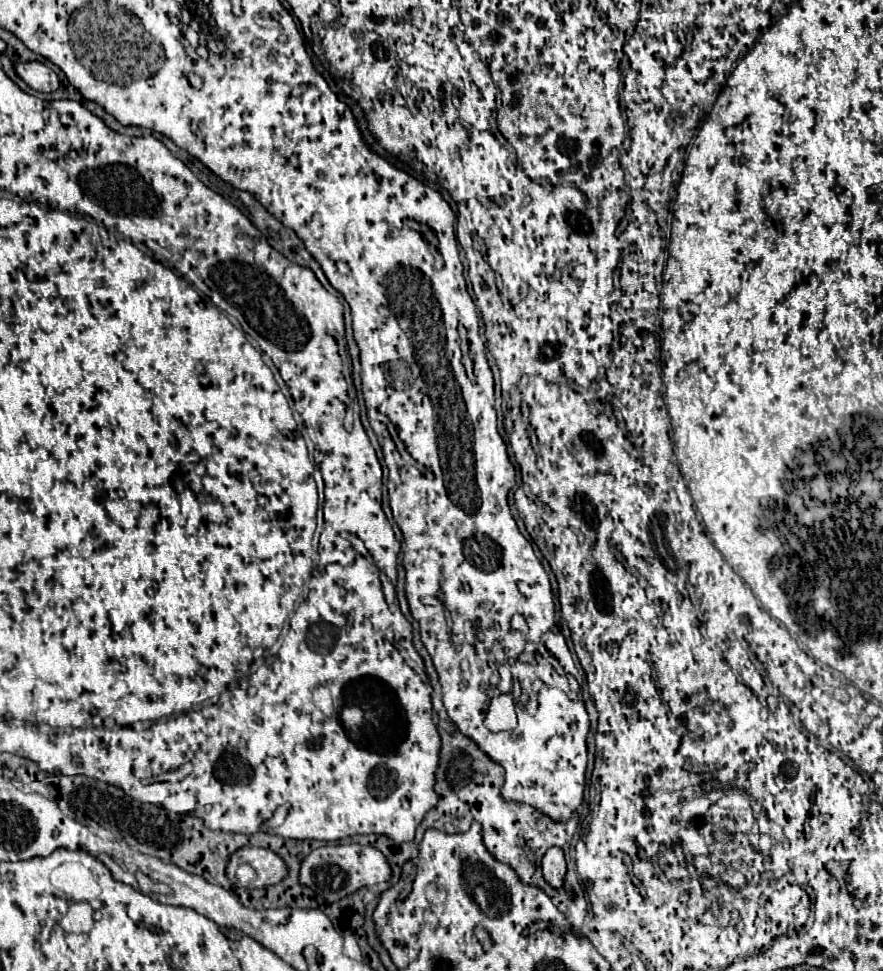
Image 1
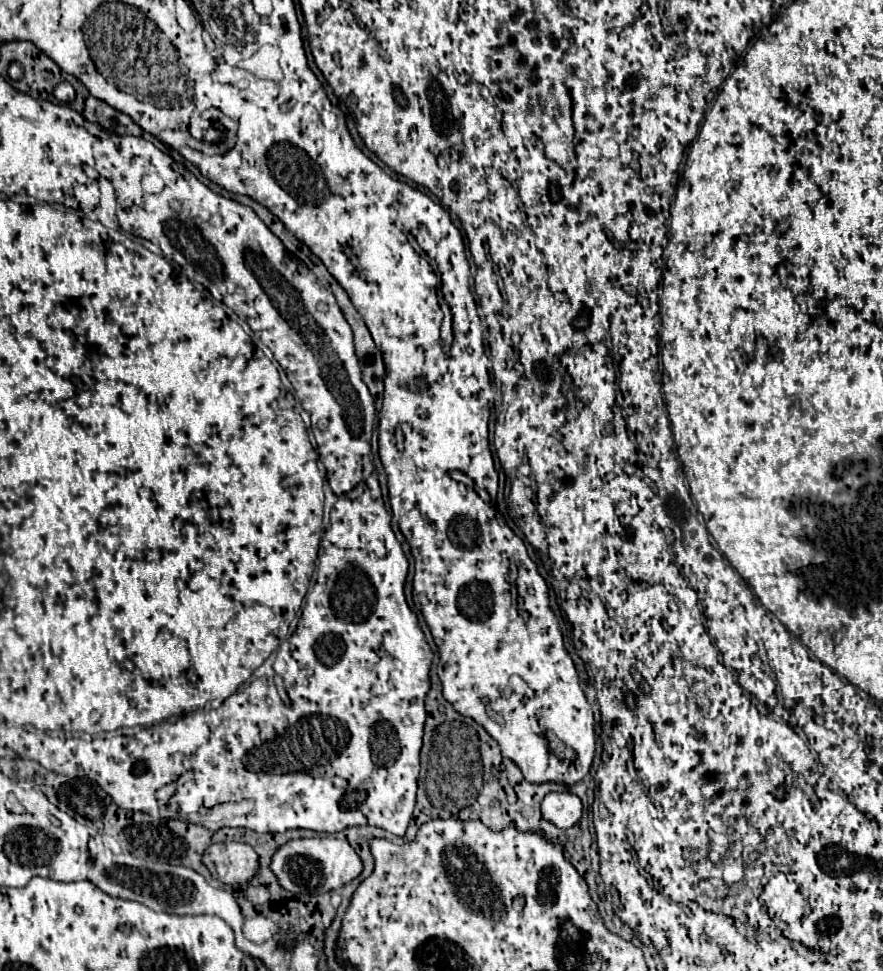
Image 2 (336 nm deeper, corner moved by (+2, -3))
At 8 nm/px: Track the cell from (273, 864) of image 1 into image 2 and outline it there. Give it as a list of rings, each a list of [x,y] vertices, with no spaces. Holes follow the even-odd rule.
[[[214,843],[204,851],[202,863],[226,885],[242,885],[258,871],[258,855],[248,843]]]

